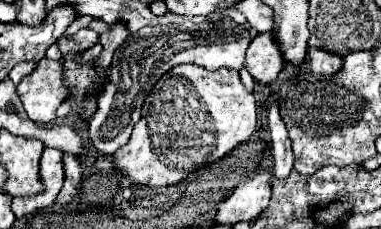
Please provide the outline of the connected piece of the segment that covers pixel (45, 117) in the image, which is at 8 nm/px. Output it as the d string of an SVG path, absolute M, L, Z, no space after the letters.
M39 60L35 70L17 84L17 94L33 122L53 122L57 106L67 98L67 88L61 82L61 62Z

